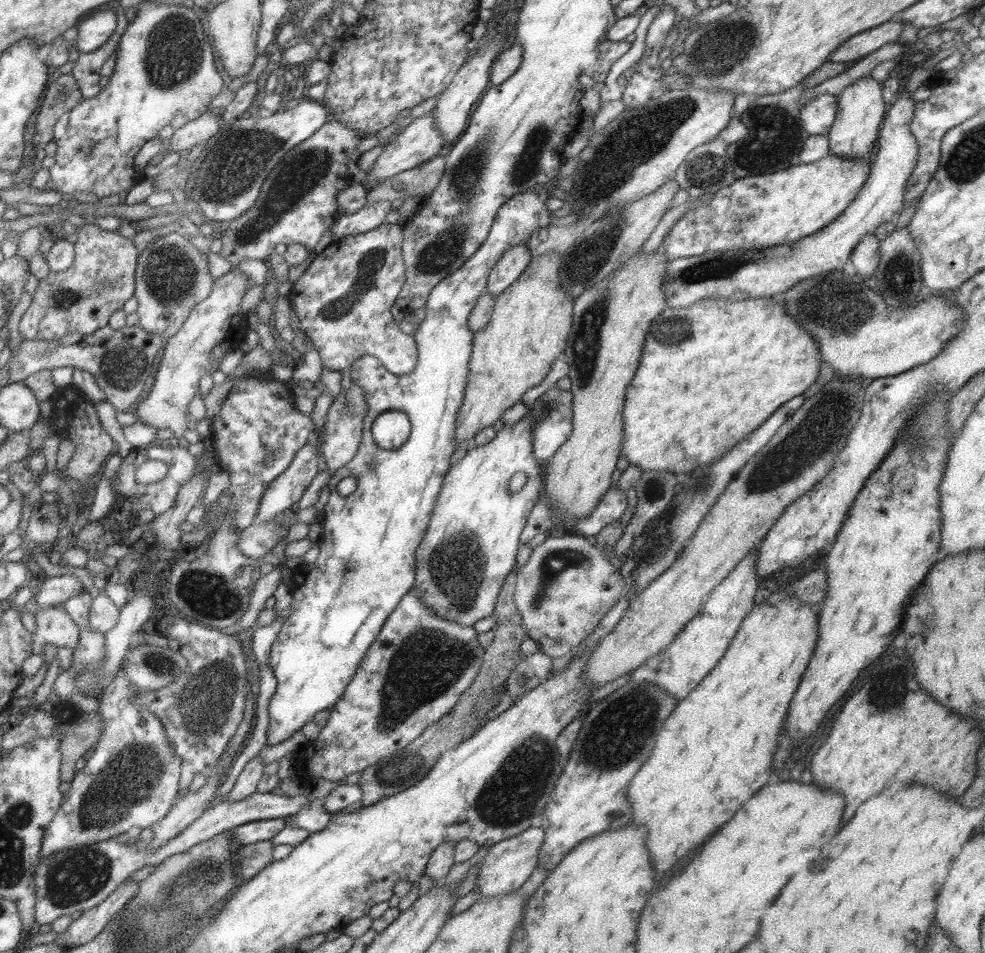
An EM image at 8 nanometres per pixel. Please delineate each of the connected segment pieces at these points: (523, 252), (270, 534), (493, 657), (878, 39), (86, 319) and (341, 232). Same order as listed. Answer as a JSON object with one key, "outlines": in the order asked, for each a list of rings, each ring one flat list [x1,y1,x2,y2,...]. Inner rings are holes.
{"outlines":[[[521,241,507,249,499,261,491,267,486,281,485,293,496,297,507,289,525,270,533,254,527,247,527,241]],[[282,521,253,522,239,531,235,546,243,556,261,561,263,555,285,534,287,534,287,529,283,526]],[[516,570,511,571,505,577,498,592,495,608,492,612,492,614,497,615,494,616,495,623,490,629,493,640,491,645,484,649,479,672,475,675,471,685,461,693,451,711,431,723,426,729,423,729,419,736,407,743,403,751,387,756,361,772,361,776,359,776,356,783,361,790,361,804,363,807,373,805,379,799,399,793,419,782,431,766,439,760,443,752,446,752,449,748,455,748,459,742,473,736,488,721,485,717,487,712,493,710,493,706,497,706,505,697,505,680,509,678,515,664,521,660,522,653,519,646,527,638,522,626,521,615,517,612,513,600,516,578]],[[891,19,883,24,863,30,853,36,848,37,827,56,831,62,847,63,874,53,887,42,900,40,903,24,895,19]],[[93,224,83,225,77,232,77,241,73,244,75,258,69,267,63,272,54,273,49,271,44,280,38,280,31,304,22,314,17,326,19,336,25,340,52,341,63,338,67,334,91,334,107,325,108,318,123,307,125,301,134,296,136,260,139,251,132,241,123,240,123,236,116,231,107,232]],[[382,201,373,205,363,206,354,214,337,217,335,223,330,227,333,241,340,240,345,236,368,232,379,224,385,223,390,202]]]}

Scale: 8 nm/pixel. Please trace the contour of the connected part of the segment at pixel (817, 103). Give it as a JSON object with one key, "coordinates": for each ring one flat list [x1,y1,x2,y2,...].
{"coordinates":[[817,94,799,108,799,120,808,135,826,135,837,112,836,95]]}

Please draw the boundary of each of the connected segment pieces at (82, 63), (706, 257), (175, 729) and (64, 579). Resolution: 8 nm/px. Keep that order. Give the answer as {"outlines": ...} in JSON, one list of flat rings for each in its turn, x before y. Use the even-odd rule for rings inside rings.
{"outlines":[[[120,6,115,9,116,27,113,34,97,50,87,52,87,54,80,53,78,58,74,60,74,66,70,73,77,80,77,86,79,86,79,92,81,92,83,99,93,97,102,89,98,83,101,78,99,69,103,62,116,51,120,36,128,24,124,16,124,9]],[[905,91,890,104,879,129,875,144,879,148,870,164,867,179,838,218,821,230,793,242,761,249,705,251,699,256,667,261,661,278,665,307,687,308,703,298,725,298,727,302,737,302,741,298,771,298,807,278,842,270,855,243,867,233,875,232,882,222,895,221,902,210,903,191,907,189,907,178,917,161,917,143,911,134,915,103,912,93]],[[168,618,164,637,167,639,168,648,177,652,185,661,186,668,182,674,170,680,168,686,160,690,141,690,136,687,132,690,134,704,141,709,146,709,150,714,159,718,163,725,163,730,169,738,173,750,181,760,179,789,182,791,190,784,195,774,201,774,207,778,212,769,216,766,220,754,224,751,227,742,235,734,241,718,243,718,245,702,246,672,243,652,240,651,240,643,235,633,222,631,210,627,203,627,196,623,191,623,185,618]],[[73,574,45,577,35,593,35,604,38,608,62,604,81,589,83,589,81,581]]]}

